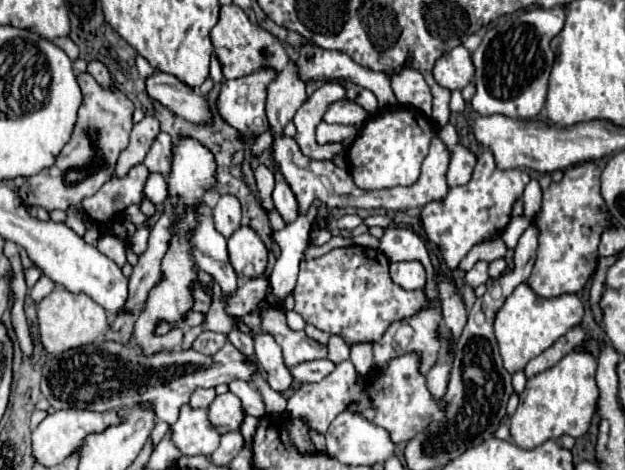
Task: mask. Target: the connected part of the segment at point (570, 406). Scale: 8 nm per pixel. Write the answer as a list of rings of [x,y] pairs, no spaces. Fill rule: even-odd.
[[[576,349],[562,357],[558,365],[546,369],[532,379],[528,379],[516,413],[510,417],[510,433],[518,447],[532,449],[542,445],[548,439],[558,439],[562,435],[582,437],[594,417],[598,387],[594,381],[596,375],[596,357],[586,349]]]

